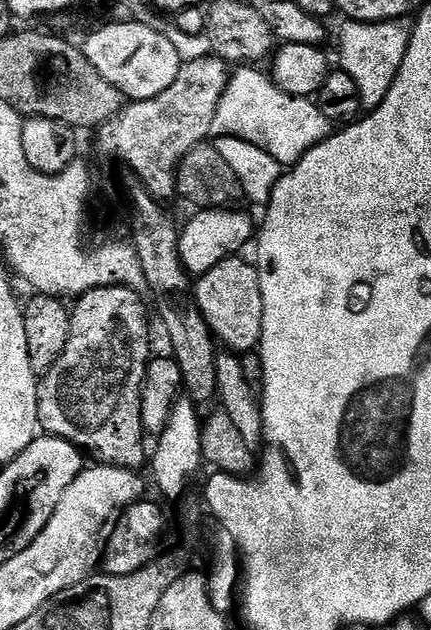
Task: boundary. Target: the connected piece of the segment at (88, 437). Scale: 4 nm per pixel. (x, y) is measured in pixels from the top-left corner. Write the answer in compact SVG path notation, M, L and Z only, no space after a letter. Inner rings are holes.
M112 284L76 297L71 308L71 338L67 338L67 350L63 350L53 369L45 373L37 390L37 423L40 431L71 442L82 453L90 457L93 455L94 461L109 464L112 468L141 470L147 464L147 433L141 417L141 391L145 381L145 365L151 359L151 312L146 297L144 300L141 295L136 288L122 288L120 284Z

